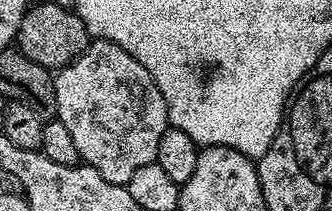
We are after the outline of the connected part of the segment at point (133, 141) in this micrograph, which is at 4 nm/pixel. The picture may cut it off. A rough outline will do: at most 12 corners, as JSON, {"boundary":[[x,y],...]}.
{"boundary":[[93,39],[55,73],[81,161],[126,186],[168,107],[142,62]]}

